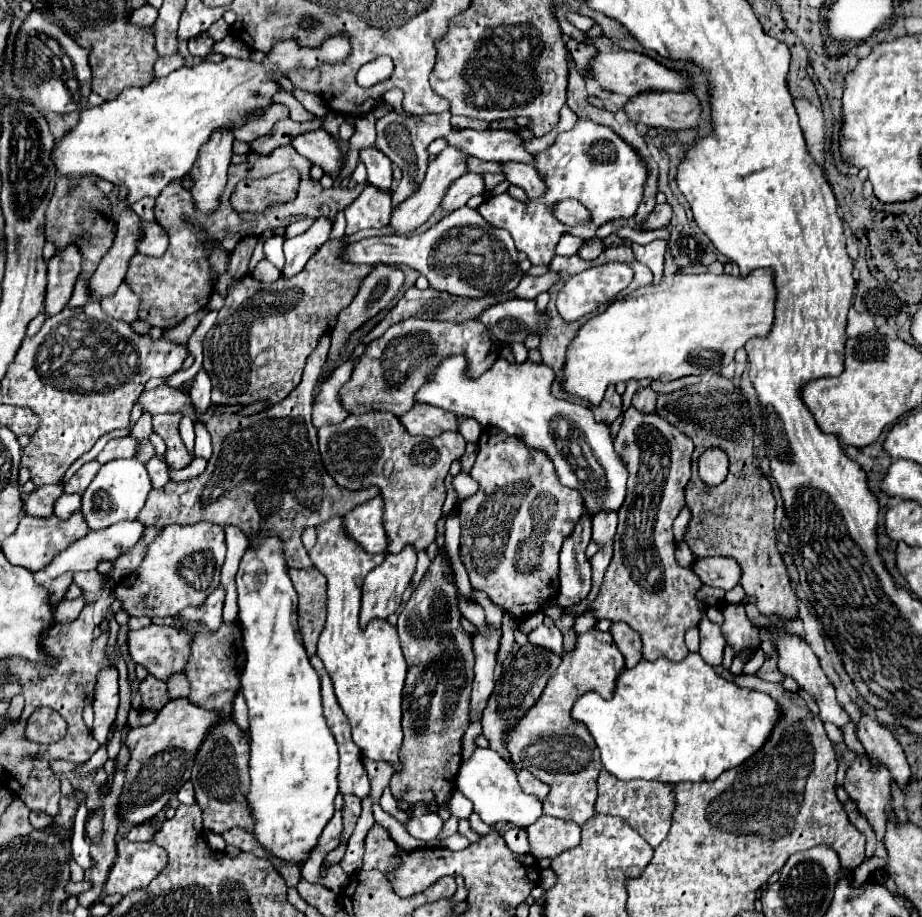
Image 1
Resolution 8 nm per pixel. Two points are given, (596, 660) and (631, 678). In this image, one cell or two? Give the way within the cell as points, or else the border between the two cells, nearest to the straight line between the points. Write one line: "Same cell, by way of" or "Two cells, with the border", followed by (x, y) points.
Two cells, with the border (572, 709), (574, 703), (584, 693), (594, 692), (600, 695), (601, 698), (612, 699), (616, 692), (618, 677), (626, 668)

